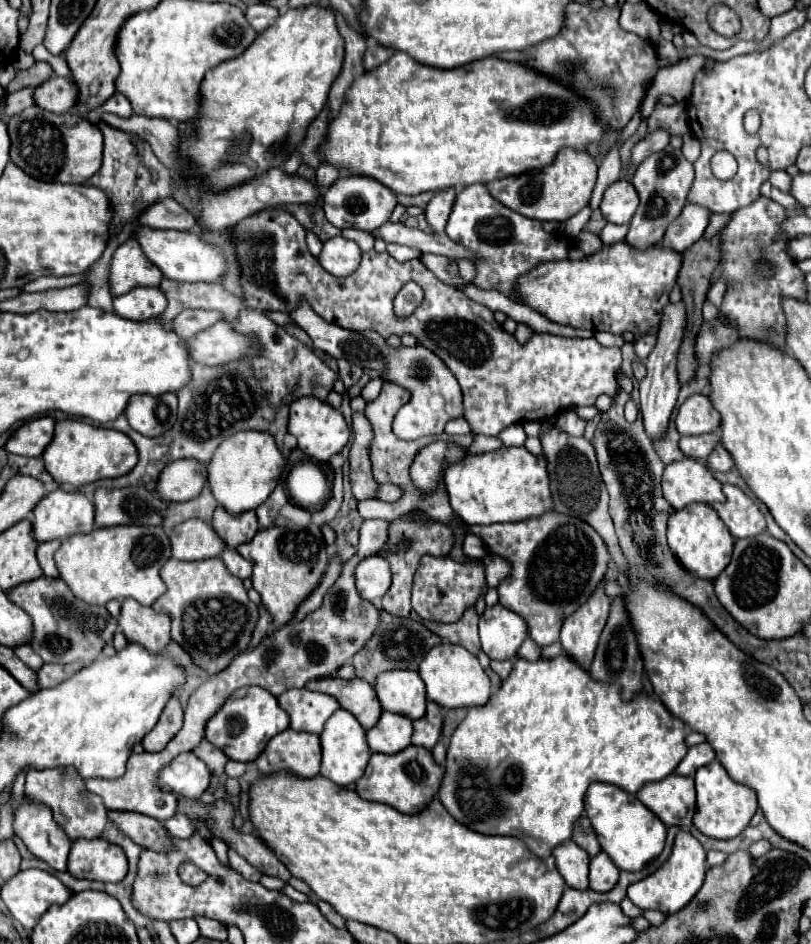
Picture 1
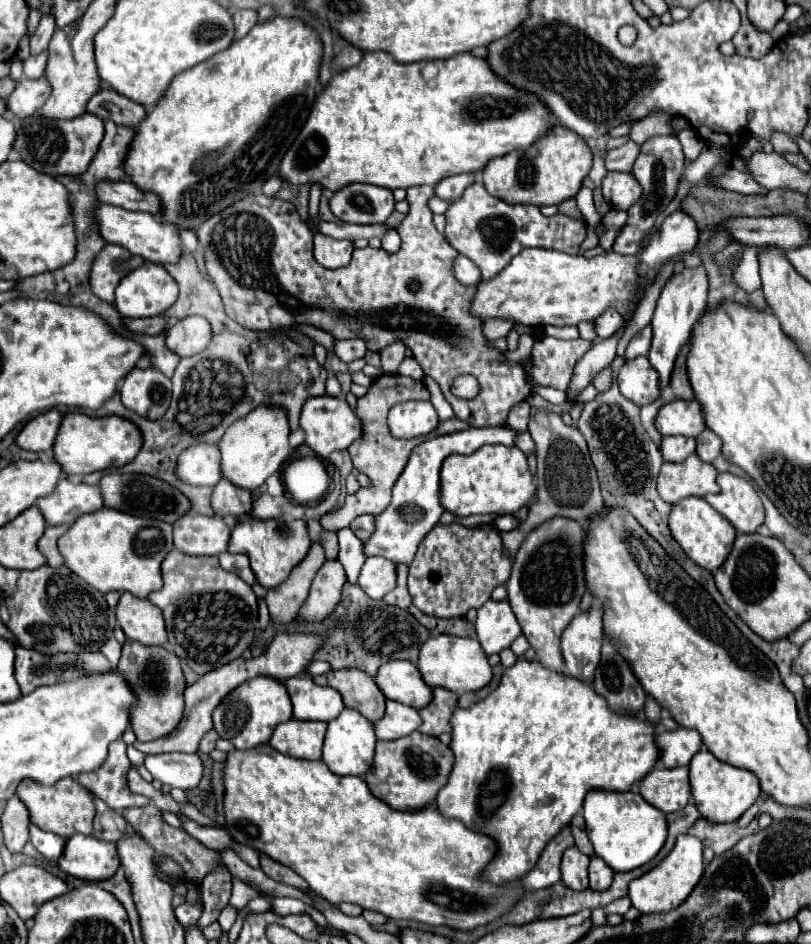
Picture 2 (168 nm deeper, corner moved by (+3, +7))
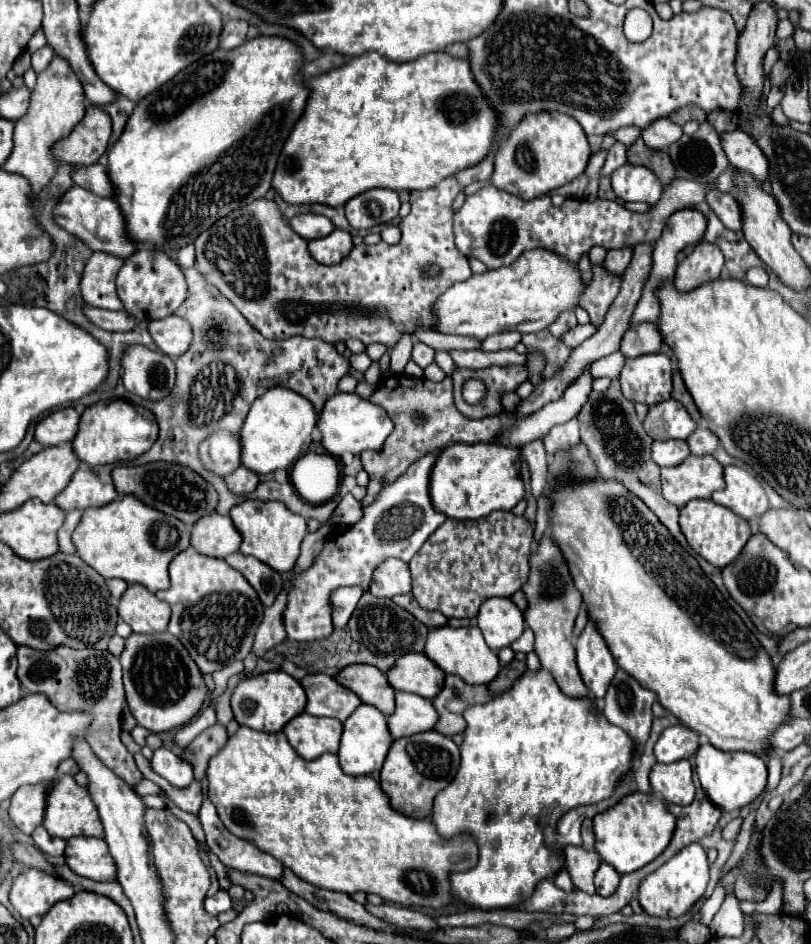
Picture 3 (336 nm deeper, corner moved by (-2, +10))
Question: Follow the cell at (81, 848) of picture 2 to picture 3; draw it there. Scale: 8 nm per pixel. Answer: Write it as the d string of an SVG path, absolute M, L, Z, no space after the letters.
M73 837L67 841L65 861L69 869L81 877L93 881L113 881L115 861L109 857L109 847L105 839L95 837Z

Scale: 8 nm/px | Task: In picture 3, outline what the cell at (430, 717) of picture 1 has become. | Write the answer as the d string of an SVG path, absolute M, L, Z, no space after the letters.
M447 675L443 691L433 699L433 705L439 713L439 721L433 729L449 737L455 733L463 733L463 709L477 703L485 703L491 697L493 695L489 695L485 685L467 685L459 677Z

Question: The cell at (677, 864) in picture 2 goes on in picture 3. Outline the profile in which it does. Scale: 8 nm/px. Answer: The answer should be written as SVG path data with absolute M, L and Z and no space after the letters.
M699 843L687 845L675 857L671 857L663 867L647 875L639 885L639 903L647 915L653 917L679 917L691 909L691 905L703 895L709 881L707 853Z

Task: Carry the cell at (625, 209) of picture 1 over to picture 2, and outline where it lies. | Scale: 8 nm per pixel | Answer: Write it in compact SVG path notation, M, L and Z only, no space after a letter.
M608 172L602 182L602 192L604 200L618 210L628 210L642 196L638 180L632 174L622 174L622 172Z

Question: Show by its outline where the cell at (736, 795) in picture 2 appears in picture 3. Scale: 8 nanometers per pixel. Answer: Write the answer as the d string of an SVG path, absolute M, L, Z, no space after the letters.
M703 743L695 755L695 771L699 775L699 783L707 797L721 811L735 811L749 805L767 785L767 765L761 757L751 753L725 753L715 749L711 743Z

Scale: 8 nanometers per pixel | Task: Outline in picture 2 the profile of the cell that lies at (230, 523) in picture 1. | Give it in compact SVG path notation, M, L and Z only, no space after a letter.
M220 480L212 492L212 508L220 516L242 516L250 514L252 510L252 492L244 492L242 488L236 488L234 484L228 484L228 480Z

